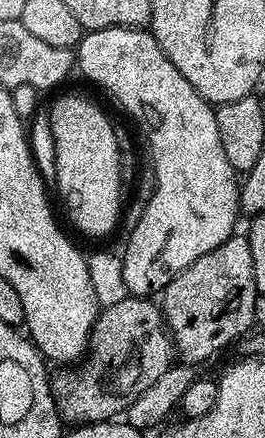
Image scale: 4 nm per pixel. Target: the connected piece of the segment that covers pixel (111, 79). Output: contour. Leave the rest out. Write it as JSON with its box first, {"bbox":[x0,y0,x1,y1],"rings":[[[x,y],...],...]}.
{"bbox":[77,28,241,298],"rings":[[[146,28],[93,29],[84,32],[77,46],[77,69],[78,72],[83,72],[93,84],[100,85],[107,93],[112,93],[112,95],[115,96],[116,103],[119,104],[145,132],[147,132],[148,146],[146,145],[146,148],[150,152],[152,163],[155,164],[156,190],[153,191],[153,195],[145,207],[145,215],[141,215],[141,223],[137,223],[137,227],[133,227],[133,231],[125,239],[124,245],[127,246],[124,247],[123,251],[121,250],[121,258],[123,260],[125,287],[130,296],[150,298],[152,295],[162,294],[163,288],[181,271],[185,271],[185,267],[197,263],[197,259],[201,259],[201,255],[213,251],[213,247],[217,247],[221,243],[228,241],[236,232],[235,220],[241,217],[241,210],[239,207],[241,181],[234,167],[229,163],[229,159],[225,159],[225,147],[221,147],[221,135],[217,135],[215,109],[211,102],[205,100],[205,98],[191,86],[189,79],[185,79],[185,75],[181,75],[181,71],[177,71],[177,67],[173,67],[173,63],[169,63],[165,51],[161,51],[157,39]]]}

